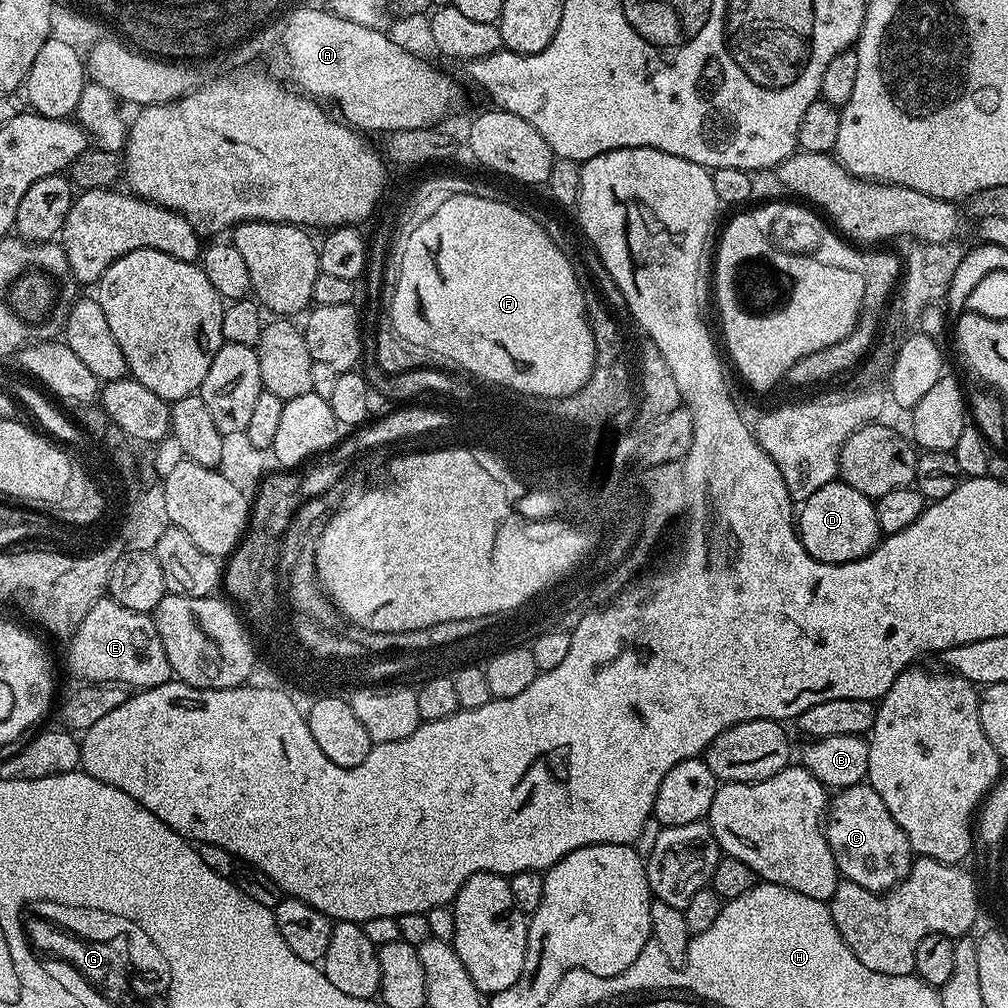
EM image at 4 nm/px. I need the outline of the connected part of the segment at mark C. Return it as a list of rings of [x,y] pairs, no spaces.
[[[861,782],[841,788],[831,797],[824,821],[824,833],[834,854],[841,877],[871,892],[887,892],[906,878],[914,853],[902,826],[894,822],[886,802],[878,798],[872,785]]]

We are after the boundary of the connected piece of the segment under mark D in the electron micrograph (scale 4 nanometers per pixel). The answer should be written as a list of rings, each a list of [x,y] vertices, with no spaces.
[[[833,482],[822,486],[799,505],[798,531],[806,554],[810,554],[818,562],[827,564],[845,564],[860,560],[870,555],[882,539],[882,533],[876,521],[875,503],[870,502],[866,494],[854,490],[854,486],[843,482]]]

